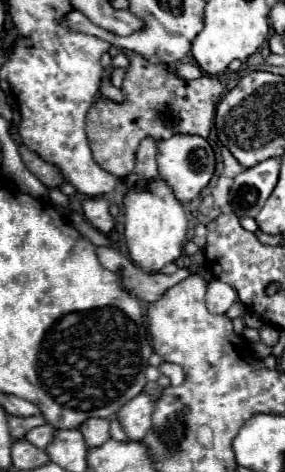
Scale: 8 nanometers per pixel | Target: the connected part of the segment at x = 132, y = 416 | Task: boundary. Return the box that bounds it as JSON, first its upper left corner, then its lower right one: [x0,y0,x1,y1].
[117,393,153,441]

